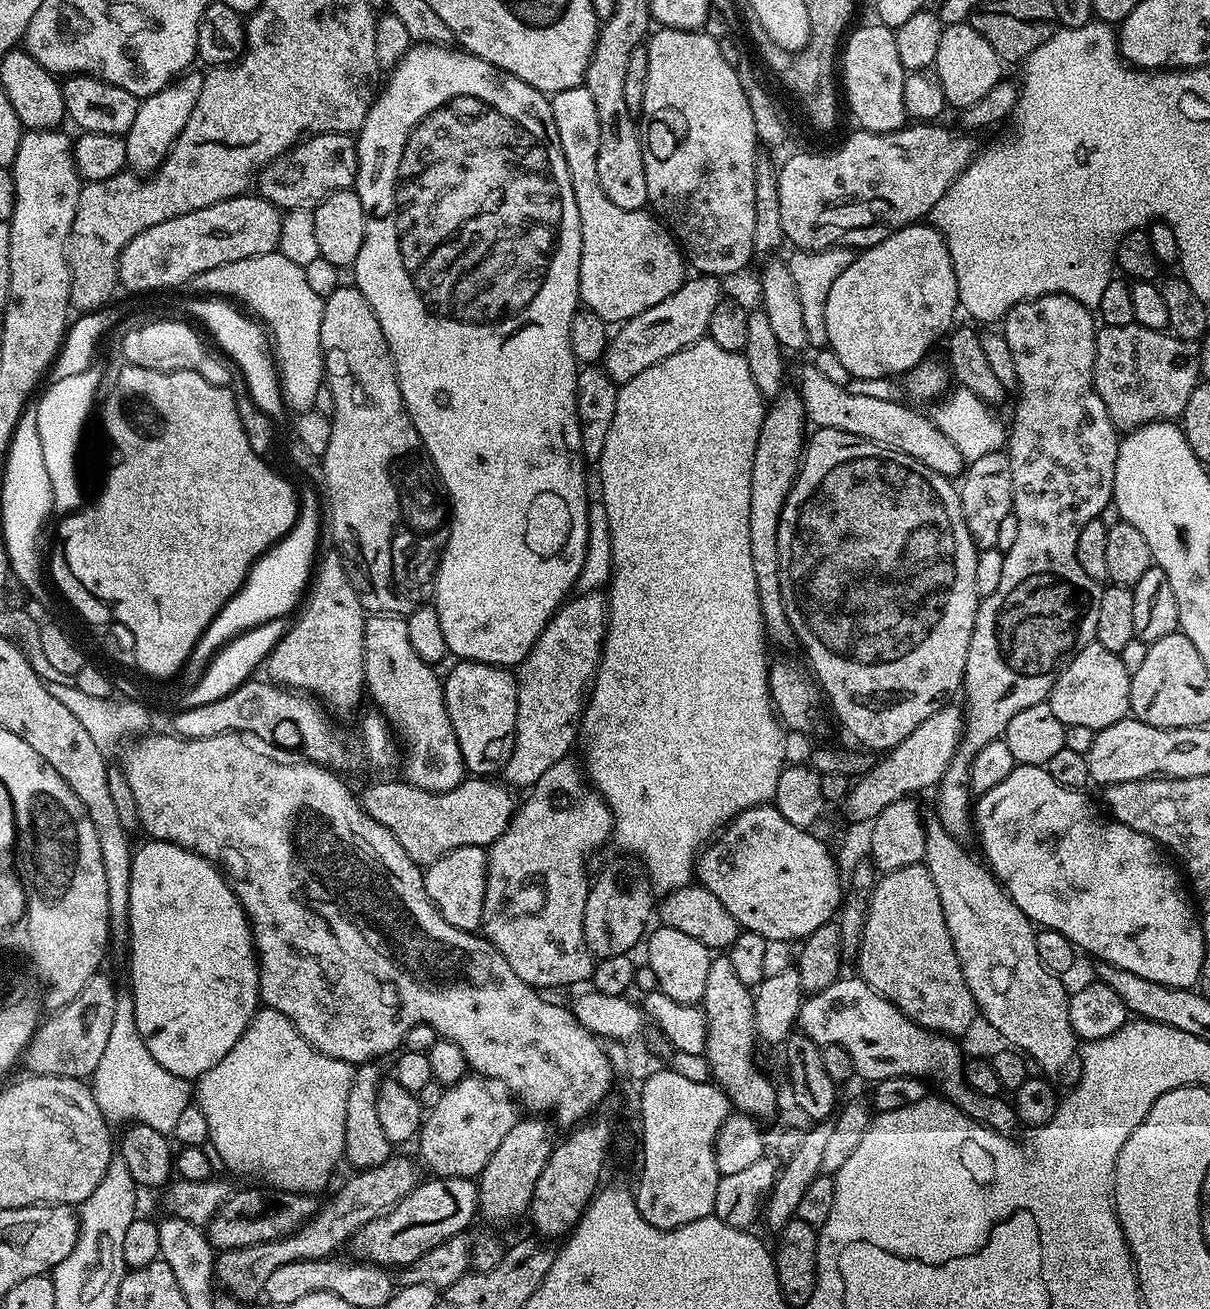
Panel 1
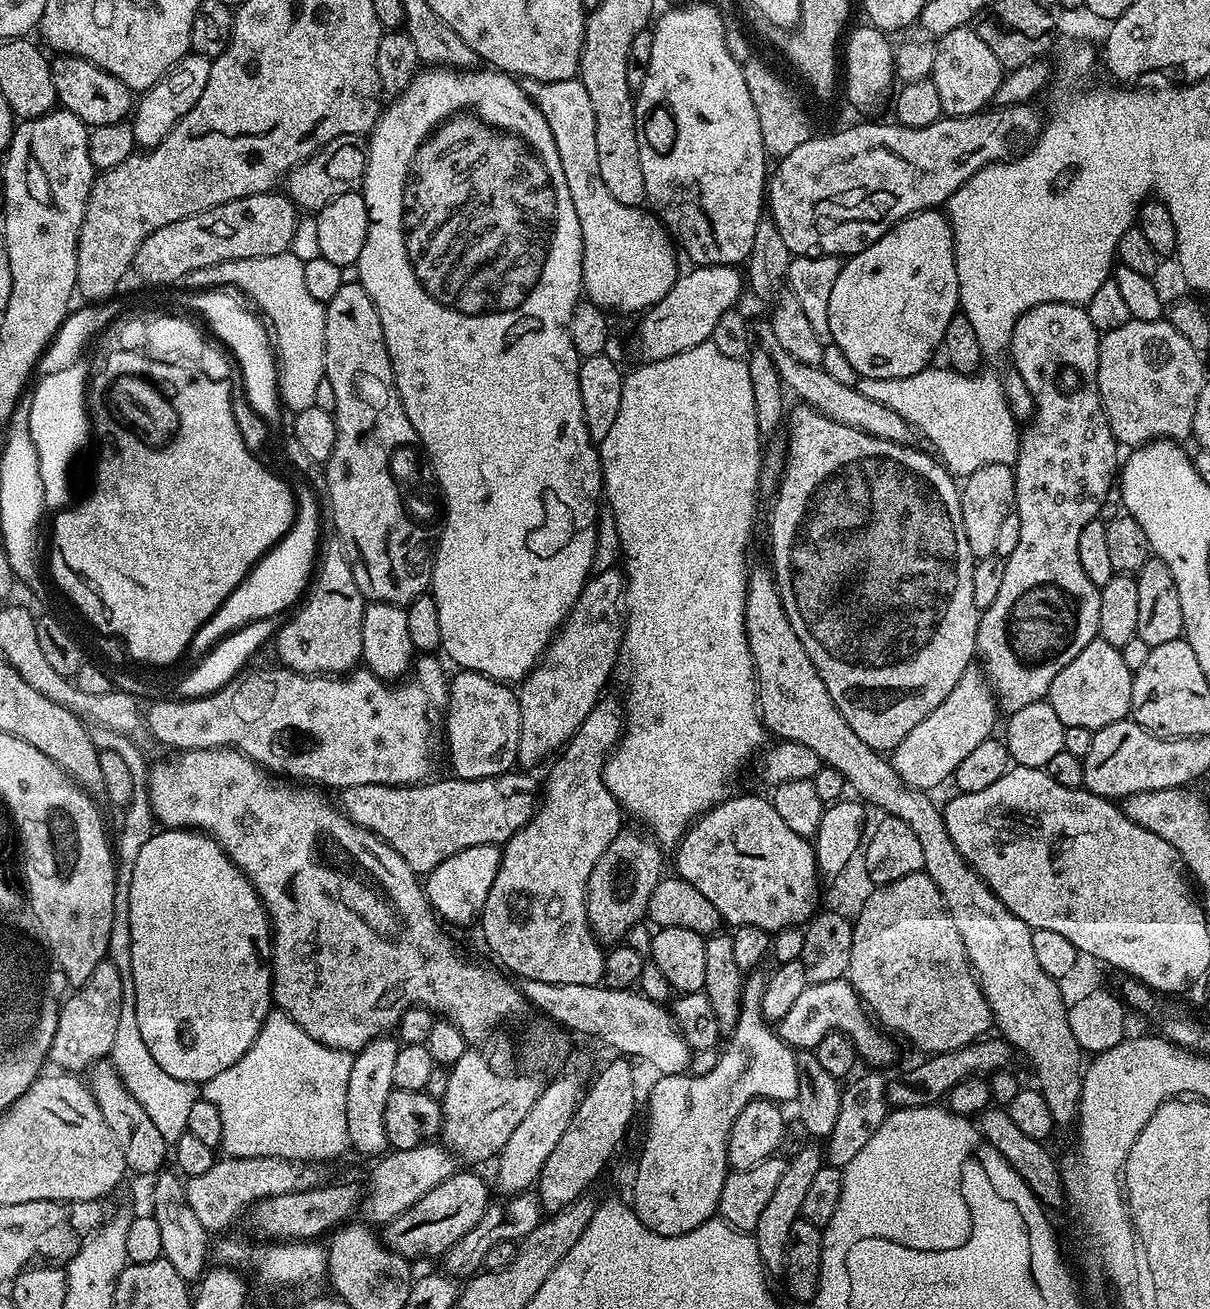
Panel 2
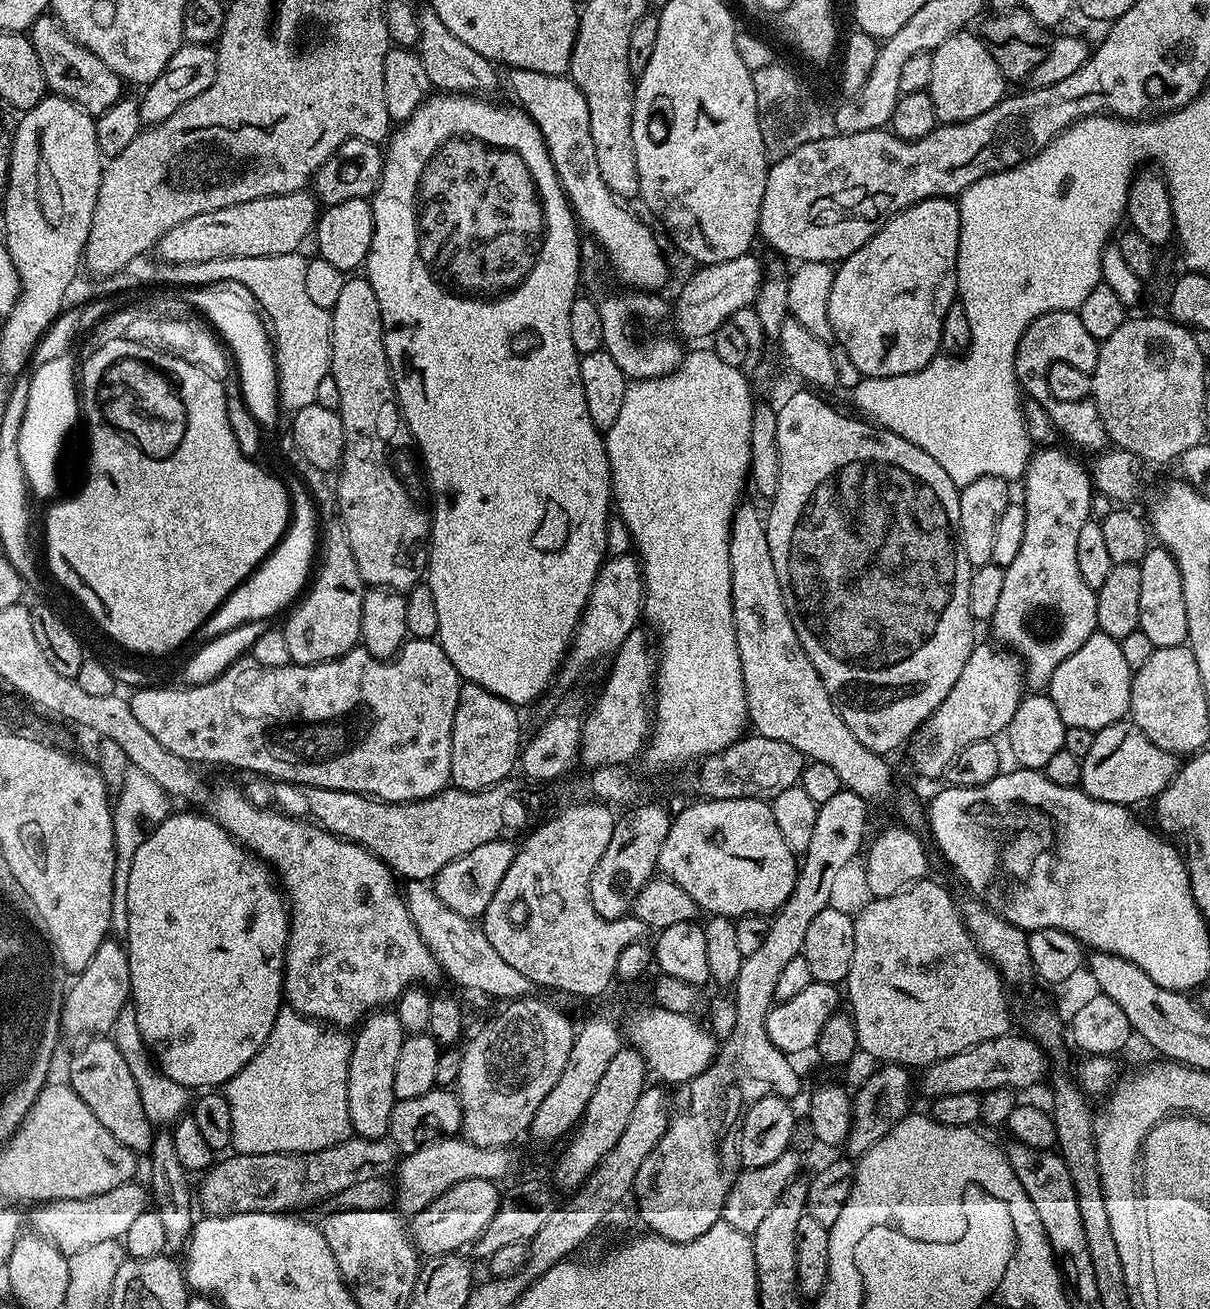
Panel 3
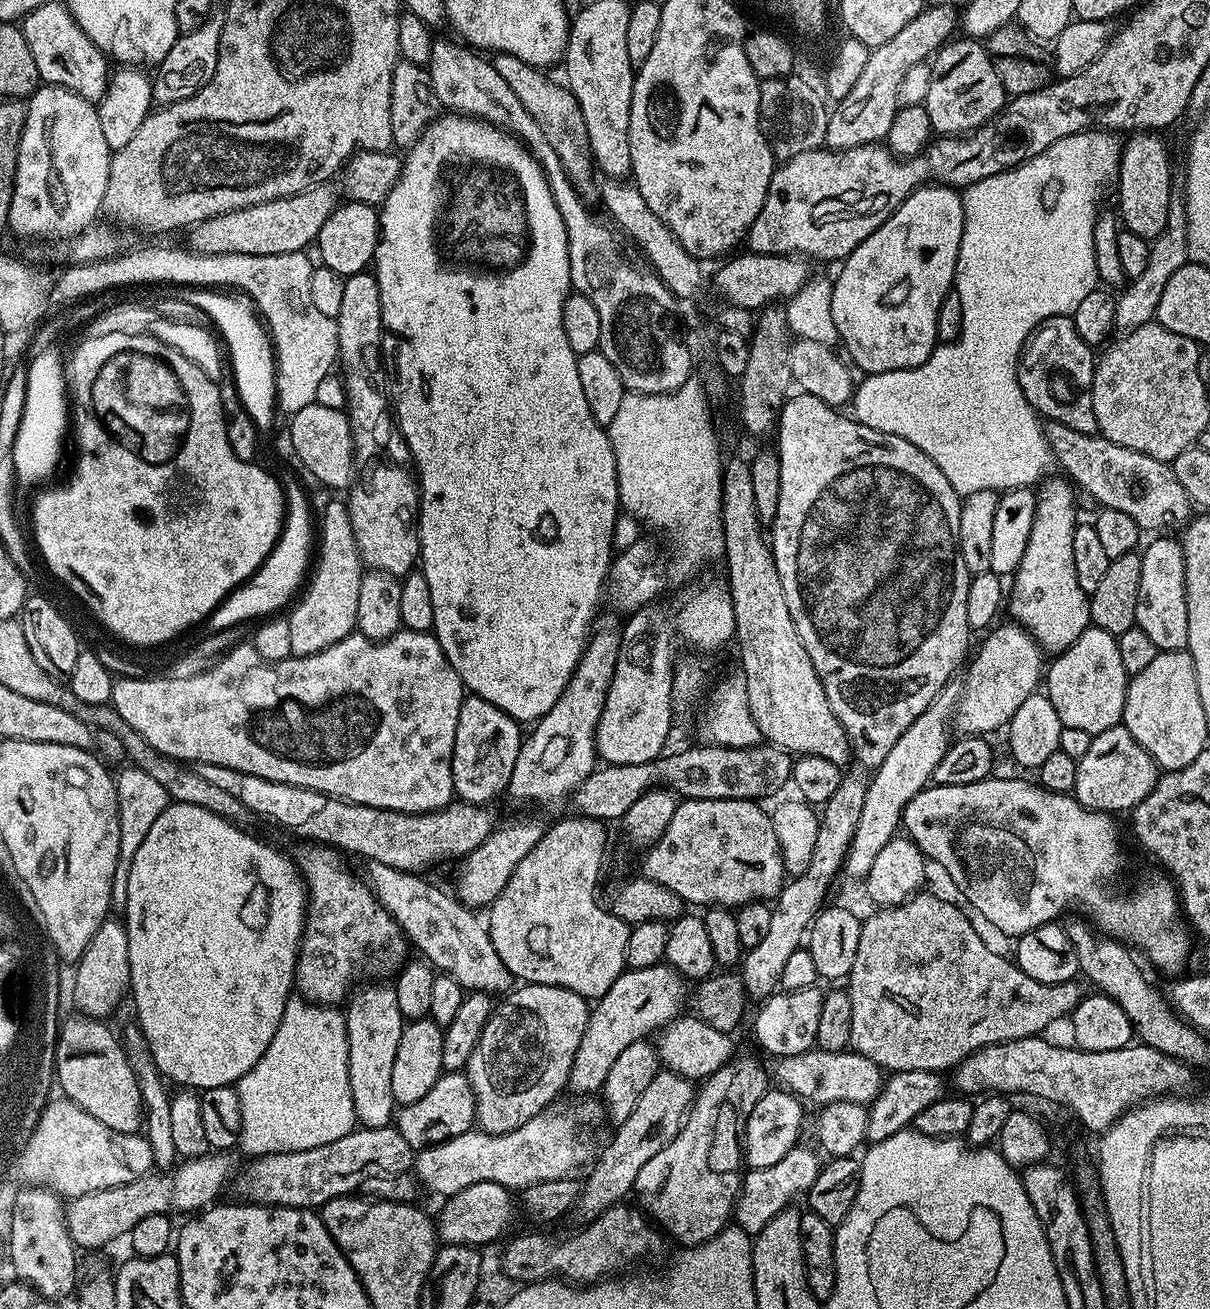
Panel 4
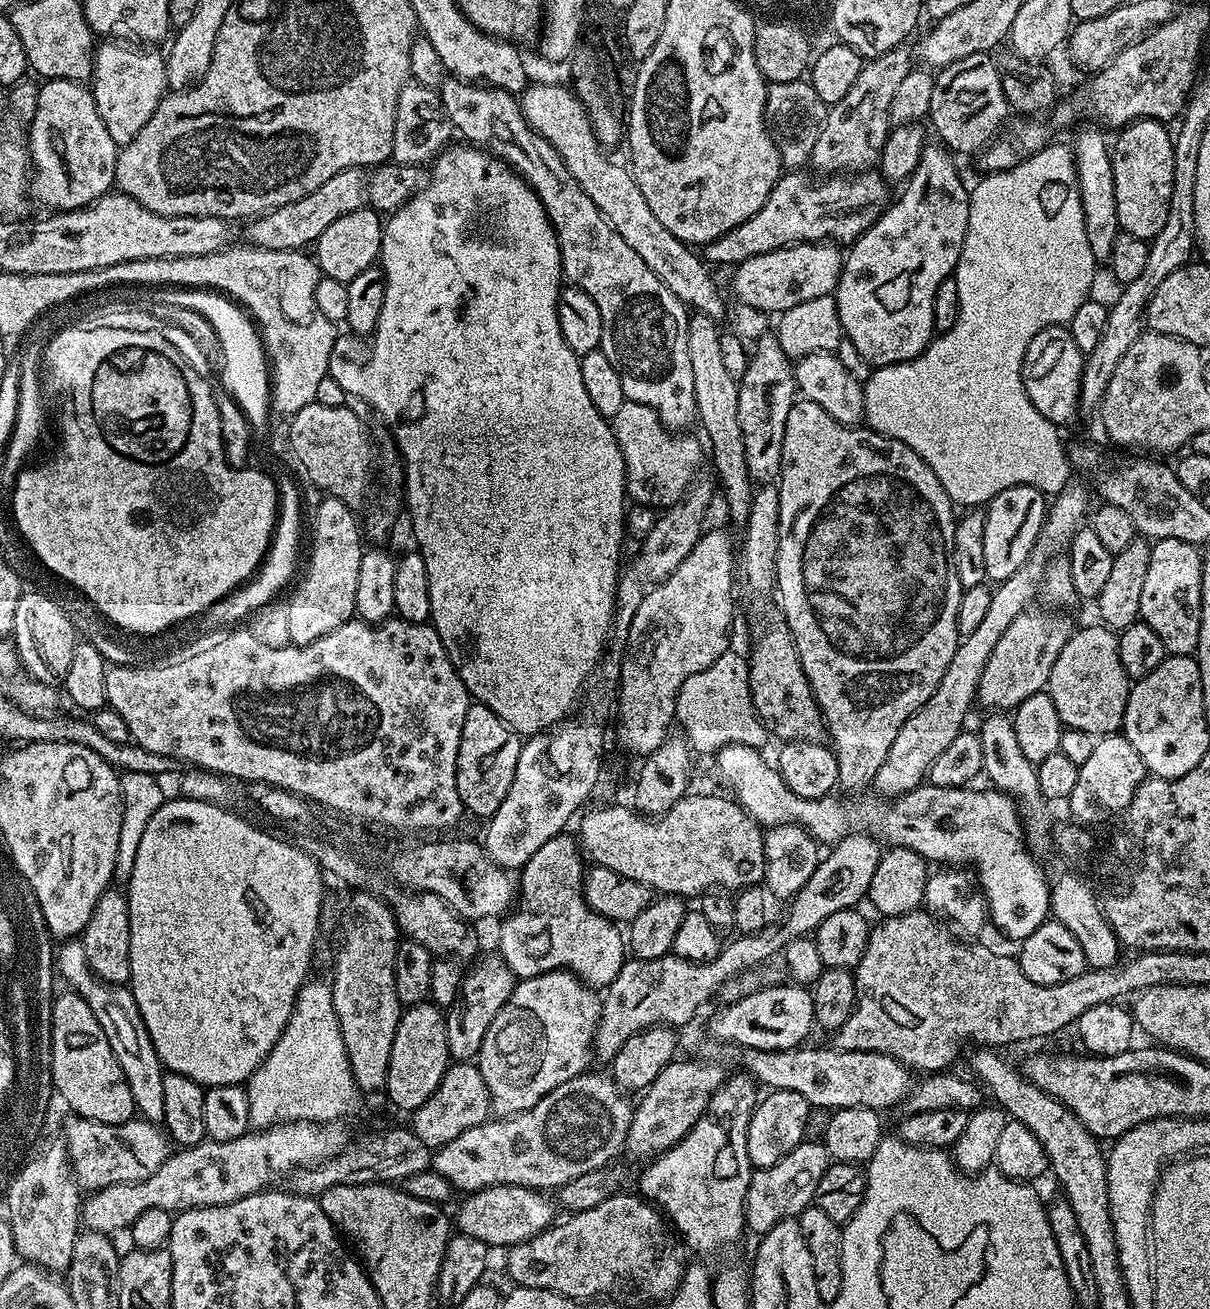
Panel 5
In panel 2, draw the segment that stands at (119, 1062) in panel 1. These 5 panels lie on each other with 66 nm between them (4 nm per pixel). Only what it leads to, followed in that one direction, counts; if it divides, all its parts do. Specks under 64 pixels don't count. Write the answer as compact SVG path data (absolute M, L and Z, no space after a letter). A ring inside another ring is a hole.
M126 1006L122 1010L114 1046L110 1053L110 1062L122 1078L128 1093L136 1099L138 1106L142 1106L142 1110L146 1110L146 1114L150 1114L150 1122L158 1126L162 1138L166 1138L168 1145L176 1145L178 1138L182 1138L182 1134L188 1130L190 1109L196 1100L201 1099L202 1092L197 1085L166 1074L166 1070L162 1070L158 1062L154 1062L150 1050L146 1050L146 1042L142 1042L142 1034L138 1030L138 1018L131 1007Z

